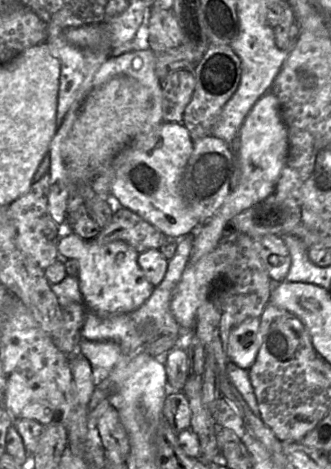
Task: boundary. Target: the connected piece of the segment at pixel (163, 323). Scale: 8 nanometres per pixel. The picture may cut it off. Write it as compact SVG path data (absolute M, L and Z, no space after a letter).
M196 235L179 238L178 247L172 259L169 260L167 272L163 281L154 287L151 296L139 308L128 314L99 315L87 310L81 330L81 339L90 342L111 341L119 345L125 355L136 355L135 352L143 345L152 345L160 336L179 337L181 328L171 312L171 299L178 285L183 270L189 263L190 253Z

